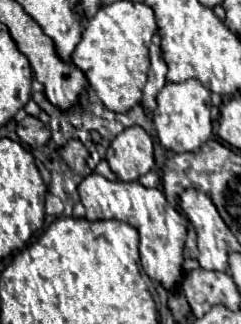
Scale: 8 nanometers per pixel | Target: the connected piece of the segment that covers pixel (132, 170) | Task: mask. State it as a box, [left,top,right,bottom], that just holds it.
[107,125,155,181]

